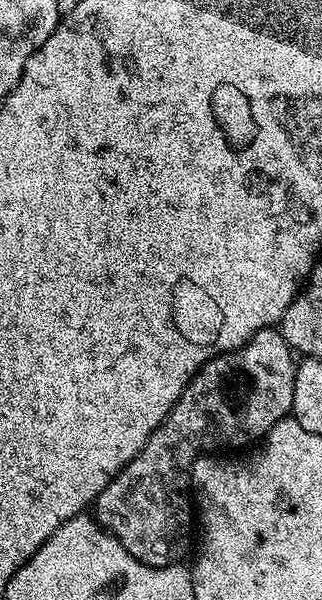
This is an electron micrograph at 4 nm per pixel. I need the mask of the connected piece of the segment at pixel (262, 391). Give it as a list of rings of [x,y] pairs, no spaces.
[[[268,328],[259,330],[250,340],[243,346],[237,346],[234,350],[227,350],[223,354],[219,354],[213,360],[203,363],[200,370],[196,370],[195,374],[187,383],[185,392],[179,394],[177,404],[169,412],[169,416],[163,419],[163,423],[155,428],[153,436],[149,436],[149,440],[145,444],[145,448],[139,450],[138,456],[132,458],[128,466],[123,467],[120,474],[115,475],[112,482],[107,483],[107,487],[99,492],[99,497],[94,499],[93,514],[100,526],[104,530],[109,530],[113,537],[122,544],[127,551],[139,562],[144,562],[151,566],[173,565],[182,563],[183,557],[187,554],[187,549],[191,546],[191,522],[193,526],[193,498],[189,493],[191,484],[191,465],[195,463],[200,456],[206,455],[208,452],[215,452],[218,446],[239,446],[235,448],[247,448],[252,444],[258,443],[273,428],[273,424],[277,424],[281,419],[291,414],[291,405],[293,404],[293,380],[295,379],[296,359],[293,357],[293,351],[288,346],[282,329]]]

